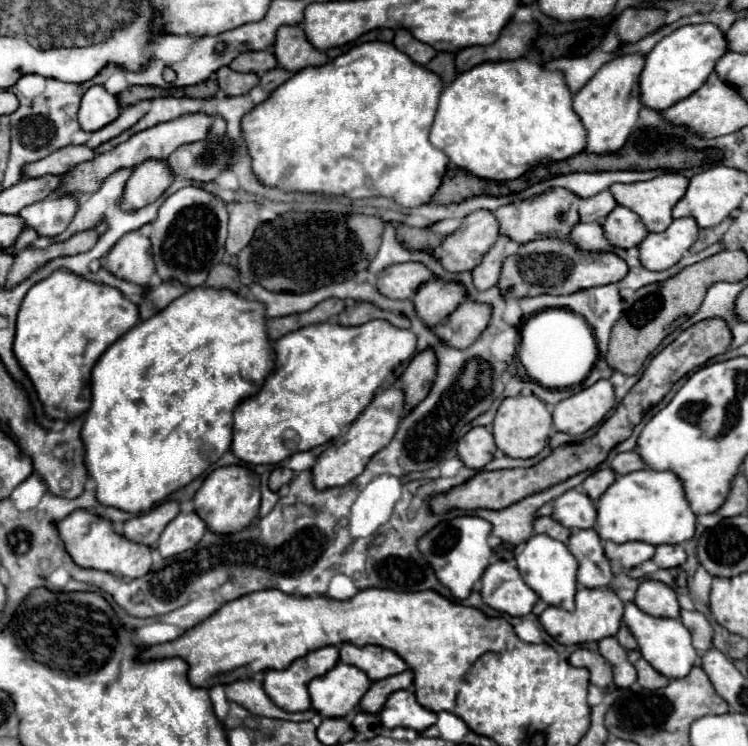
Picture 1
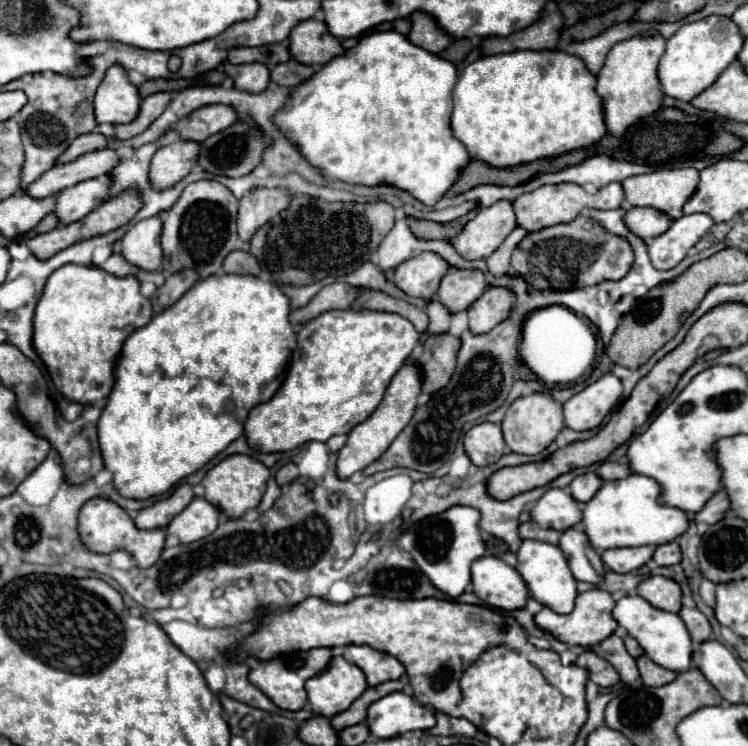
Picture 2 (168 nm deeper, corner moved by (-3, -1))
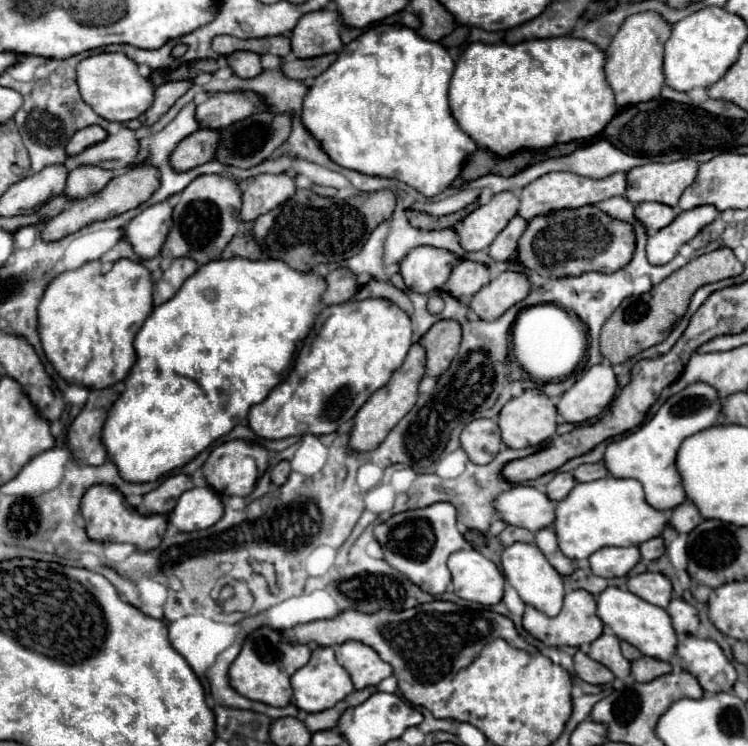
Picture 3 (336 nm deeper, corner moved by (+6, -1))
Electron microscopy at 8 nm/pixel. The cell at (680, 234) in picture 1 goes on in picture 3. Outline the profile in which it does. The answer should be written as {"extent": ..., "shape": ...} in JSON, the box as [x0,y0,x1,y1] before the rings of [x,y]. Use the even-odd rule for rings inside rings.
{"extent":[647,205,719,265],"shape":[[[701,205],[697,209],[681,211],[673,223],[659,229],[647,239],[647,261],[651,265],[669,263],[683,243],[691,241],[705,225],[709,225],[717,217],[719,213],[717,209],[713,209],[713,205]]]}

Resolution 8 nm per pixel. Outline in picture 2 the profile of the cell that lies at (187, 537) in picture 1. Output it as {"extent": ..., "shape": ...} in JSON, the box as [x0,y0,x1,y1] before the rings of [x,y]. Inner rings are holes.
{"extent":[168,497,220,543],"shape":[[[194,497],[192,503],[170,521],[168,535],[178,535],[180,543],[192,543],[210,535],[220,523],[220,511],[204,497]]]}

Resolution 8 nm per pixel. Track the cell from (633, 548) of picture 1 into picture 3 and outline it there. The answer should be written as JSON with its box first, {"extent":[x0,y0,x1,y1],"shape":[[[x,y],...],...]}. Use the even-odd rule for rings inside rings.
{"extent":[589,547,639,577],"shape":[[[603,547],[589,557],[589,563],[599,577],[625,577],[639,559],[637,547]]]}

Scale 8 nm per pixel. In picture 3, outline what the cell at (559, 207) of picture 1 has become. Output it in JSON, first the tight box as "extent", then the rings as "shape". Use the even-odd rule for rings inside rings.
{"extent":[519,173,625,221],"shape":[[[547,173],[527,187],[521,189],[519,193],[519,211],[525,221],[531,221],[537,215],[547,215],[551,211],[561,211],[561,209],[579,209],[583,205],[595,205],[599,201],[605,201],[609,197],[625,195],[625,173],[613,173],[605,179],[589,179],[589,177],[577,177],[575,173]]]}

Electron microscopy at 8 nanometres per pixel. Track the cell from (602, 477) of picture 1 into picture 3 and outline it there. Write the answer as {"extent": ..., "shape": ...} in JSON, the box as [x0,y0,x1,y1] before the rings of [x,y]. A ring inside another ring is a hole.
{"extent":[547,473,577,501],"shape":[[[557,473],[553,477],[553,481],[547,485],[547,495],[553,501],[563,501],[571,493],[571,489],[575,485],[577,485],[577,481],[575,481],[575,477],[571,473]]]}

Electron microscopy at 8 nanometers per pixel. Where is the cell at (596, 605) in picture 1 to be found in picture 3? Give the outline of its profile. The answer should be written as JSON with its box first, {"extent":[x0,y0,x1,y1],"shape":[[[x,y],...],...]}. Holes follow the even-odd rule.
{"extent":[523,589,603,647],"shape":[[[577,589],[577,591],[571,591],[565,595],[563,609],[557,617],[547,617],[541,611],[537,611],[535,607],[527,605],[525,615],[523,615],[523,627],[535,639],[543,641],[545,645],[553,645],[553,647],[563,647],[563,645],[579,647],[583,643],[593,643],[603,633],[603,621],[597,617],[597,601],[591,593],[587,593],[583,589]]]}

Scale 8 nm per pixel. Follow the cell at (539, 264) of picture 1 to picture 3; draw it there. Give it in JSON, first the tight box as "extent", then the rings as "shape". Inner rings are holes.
{"extent":[517,205,635,277],"shape":[[[587,205],[581,209],[563,209],[561,213],[535,217],[521,235],[517,251],[517,261],[543,277],[579,277],[589,271],[613,273],[631,261],[635,235],[629,223],[611,219],[597,207]]]}

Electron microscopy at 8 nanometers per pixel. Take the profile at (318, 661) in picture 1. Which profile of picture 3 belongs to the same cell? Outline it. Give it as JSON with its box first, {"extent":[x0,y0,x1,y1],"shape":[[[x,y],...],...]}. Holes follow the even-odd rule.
{"extent":[229,627,311,707],"shape":[[[261,627],[245,639],[241,653],[229,667],[229,681],[233,689],[237,689],[237,693],[241,693],[243,697],[249,697],[253,701],[261,701],[273,707],[285,707],[293,699],[293,689],[289,679],[297,669],[309,663],[309,657],[311,657],[311,649],[307,645],[283,643],[279,631]]]}

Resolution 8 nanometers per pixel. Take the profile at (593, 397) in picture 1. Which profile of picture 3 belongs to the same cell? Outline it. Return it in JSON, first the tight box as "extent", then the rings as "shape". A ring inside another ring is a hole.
{"extent":[557,365,617,423],"shape":[[[611,365],[591,367],[577,383],[561,395],[557,413],[565,423],[583,423],[597,417],[615,397],[617,381]]]}

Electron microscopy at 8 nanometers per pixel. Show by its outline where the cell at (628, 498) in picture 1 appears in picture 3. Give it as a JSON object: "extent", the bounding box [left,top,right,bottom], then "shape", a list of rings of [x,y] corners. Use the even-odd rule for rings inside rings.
{"extent":[553,477,667,559],"shape":[[[605,477],[591,483],[577,483],[575,489],[557,503],[553,529],[557,531],[559,547],[569,559],[587,559],[601,547],[629,547],[641,545],[657,535],[667,525],[663,511],[653,509],[643,495],[643,487],[635,479]]]}

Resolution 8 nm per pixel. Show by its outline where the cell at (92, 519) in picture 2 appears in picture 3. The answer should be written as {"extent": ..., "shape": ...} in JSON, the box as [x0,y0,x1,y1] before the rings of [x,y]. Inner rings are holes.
{"extent":[81,485,167,551],"shape":[[[93,485],[81,499],[81,515],[85,519],[85,531],[91,541],[115,541],[131,543],[139,551],[155,549],[167,529],[165,517],[141,517],[133,507],[127,505],[125,497],[111,485]]]}

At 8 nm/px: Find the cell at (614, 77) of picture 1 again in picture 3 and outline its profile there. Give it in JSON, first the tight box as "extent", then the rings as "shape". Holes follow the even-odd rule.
{"extent":[605,13,671,105],"shape":[[[637,13],[627,17],[611,45],[605,49],[605,77],[615,93],[615,105],[637,105],[659,97],[663,89],[663,45],[671,35],[671,25],[657,13]]]}

